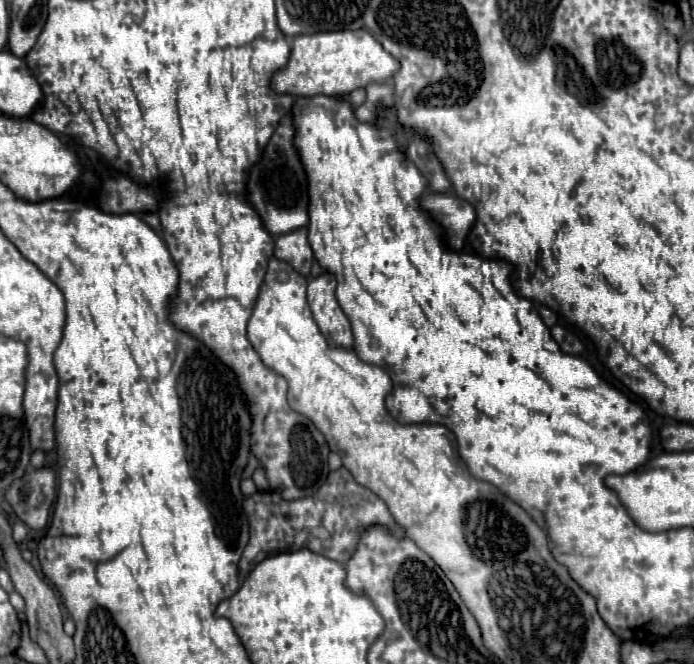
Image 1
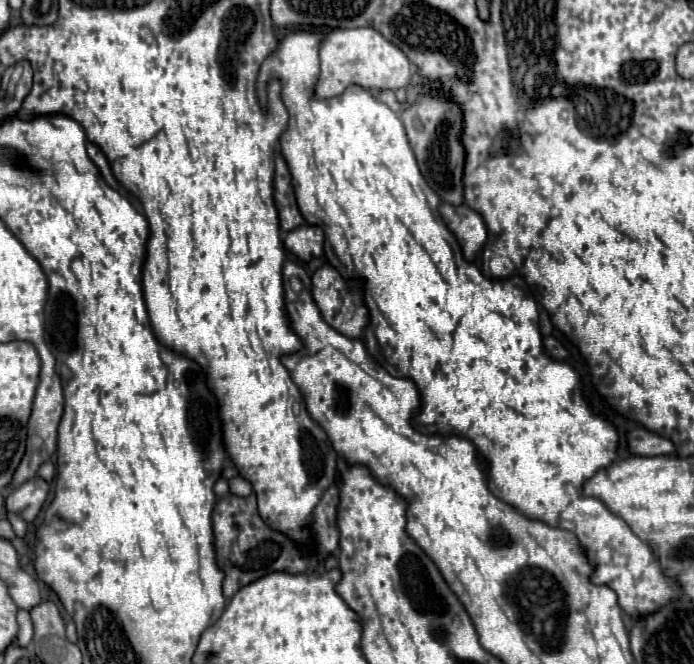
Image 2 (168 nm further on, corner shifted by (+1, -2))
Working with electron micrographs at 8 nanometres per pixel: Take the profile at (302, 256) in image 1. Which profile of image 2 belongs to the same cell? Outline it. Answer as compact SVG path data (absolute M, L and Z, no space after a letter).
M302 224L302 226L290 230L284 236L284 244L302 262L308 262L312 258L322 256L322 252L324 252L324 232L318 226Z

